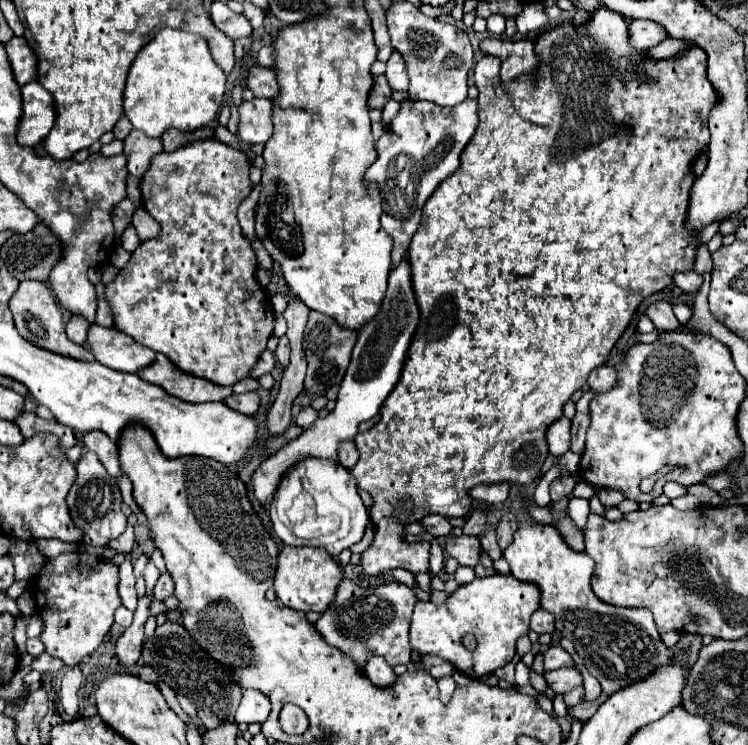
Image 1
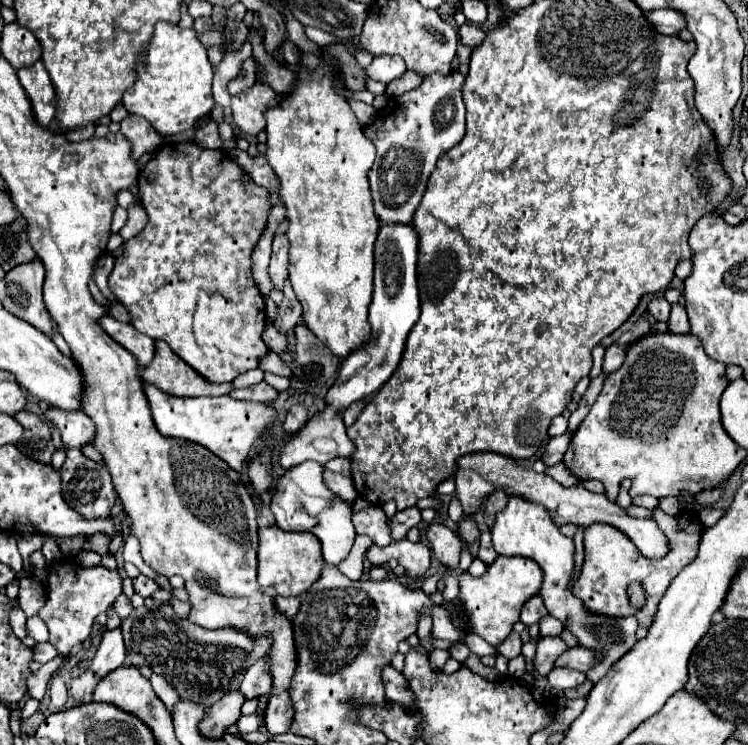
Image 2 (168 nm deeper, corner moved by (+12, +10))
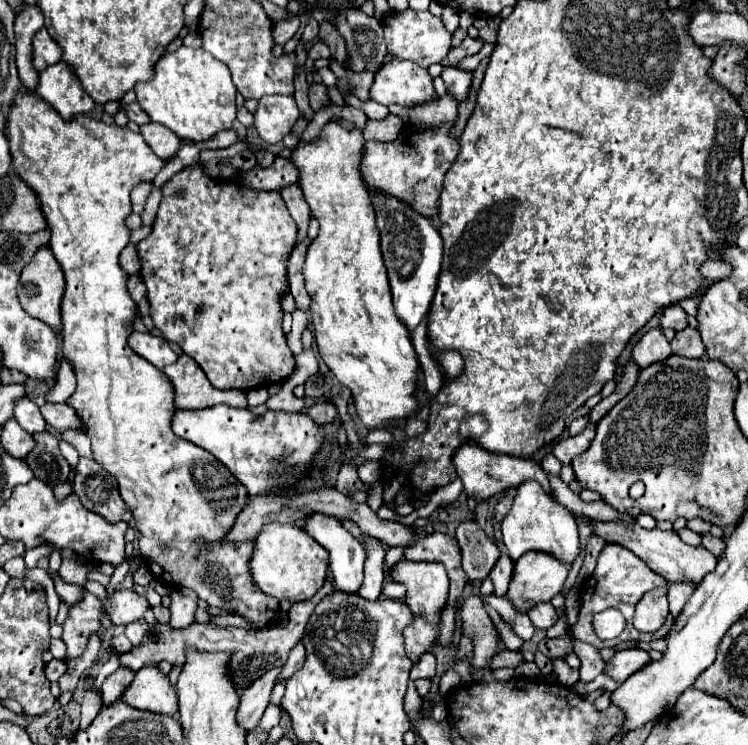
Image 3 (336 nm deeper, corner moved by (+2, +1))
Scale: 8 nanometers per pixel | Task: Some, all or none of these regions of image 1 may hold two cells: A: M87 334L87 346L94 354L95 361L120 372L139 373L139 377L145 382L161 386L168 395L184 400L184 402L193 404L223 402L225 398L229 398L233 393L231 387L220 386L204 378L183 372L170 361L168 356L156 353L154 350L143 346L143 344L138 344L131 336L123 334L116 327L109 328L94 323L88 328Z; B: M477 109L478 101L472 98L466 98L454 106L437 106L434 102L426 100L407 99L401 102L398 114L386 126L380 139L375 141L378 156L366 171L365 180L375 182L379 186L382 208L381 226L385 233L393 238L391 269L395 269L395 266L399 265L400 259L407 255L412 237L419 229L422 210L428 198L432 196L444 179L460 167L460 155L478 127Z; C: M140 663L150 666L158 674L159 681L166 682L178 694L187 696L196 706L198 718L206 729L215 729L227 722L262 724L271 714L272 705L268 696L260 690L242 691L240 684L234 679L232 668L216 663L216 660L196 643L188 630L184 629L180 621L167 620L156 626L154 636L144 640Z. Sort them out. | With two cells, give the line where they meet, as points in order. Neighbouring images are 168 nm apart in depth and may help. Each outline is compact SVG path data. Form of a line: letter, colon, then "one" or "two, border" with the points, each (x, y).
A: two, border (157, 353), (153, 361), (138, 372)
B: one
C: two, border (243, 691), (234, 712), (235, 721)

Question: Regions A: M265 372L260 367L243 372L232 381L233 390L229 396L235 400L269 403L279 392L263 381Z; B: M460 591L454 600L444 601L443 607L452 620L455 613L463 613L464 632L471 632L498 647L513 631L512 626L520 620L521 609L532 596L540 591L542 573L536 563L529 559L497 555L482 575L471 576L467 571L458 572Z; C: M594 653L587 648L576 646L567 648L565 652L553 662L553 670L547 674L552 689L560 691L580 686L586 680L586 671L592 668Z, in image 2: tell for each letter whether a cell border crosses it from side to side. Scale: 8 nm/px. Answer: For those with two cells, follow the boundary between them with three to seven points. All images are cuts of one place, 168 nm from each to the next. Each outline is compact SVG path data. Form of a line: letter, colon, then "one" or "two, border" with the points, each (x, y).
A: two, border (263, 381), (248, 385), (233, 389)
B: one
C: two, border (553, 669), (569, 667), (585, 672)

